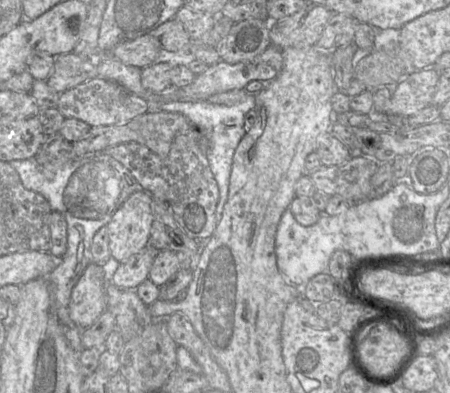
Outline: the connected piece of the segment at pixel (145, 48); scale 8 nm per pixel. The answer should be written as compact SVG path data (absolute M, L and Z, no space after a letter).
M146 34L117 44L111 49L110 54L125 65L143 69L156 61L160 50L156 40L150 34Z

